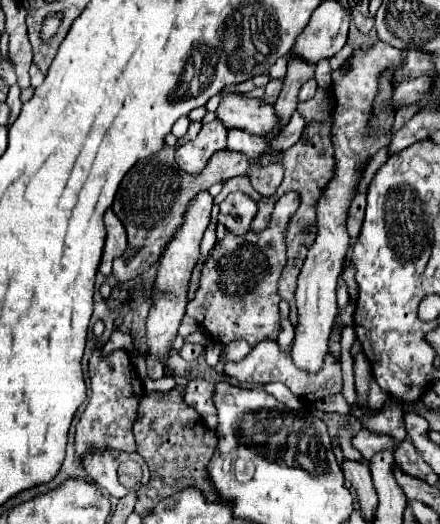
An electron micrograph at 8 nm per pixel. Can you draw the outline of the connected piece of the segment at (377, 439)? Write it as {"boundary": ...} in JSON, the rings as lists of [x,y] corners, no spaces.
{"boundary":[[[363,428],[363,430],[359,430],[357,436],[353,436],[351,444],[355,450],[359,450],[363,454],[365,460],[369,460],[379,450],[389,448],[389,438],[387,436],[373,436],[371,432],[365,432],[365,428]]]}

